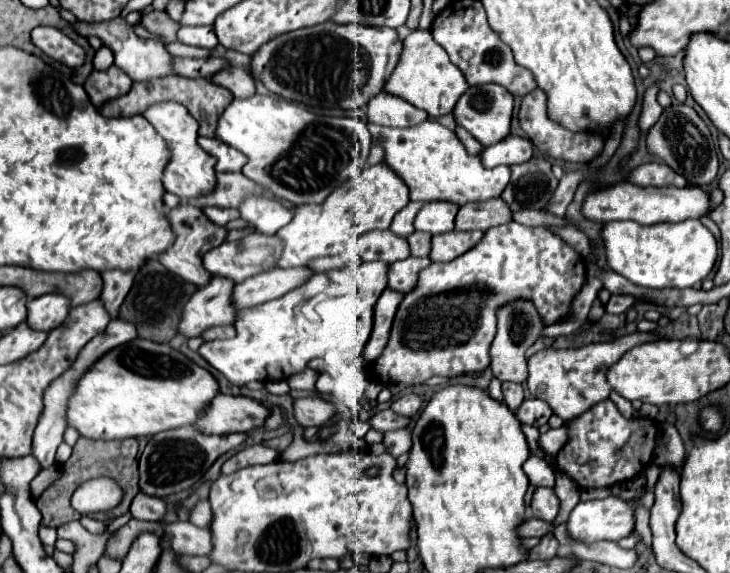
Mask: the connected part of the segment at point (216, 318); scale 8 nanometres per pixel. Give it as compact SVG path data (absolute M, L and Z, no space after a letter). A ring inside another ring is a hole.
M212 276L206 286L198 288L182 306L182 320L176 328L178 334L194 338L206 328L234 324L236 312L230 308L230 288L234 288L234 284L230 284L230 280L218 280L218 276Z

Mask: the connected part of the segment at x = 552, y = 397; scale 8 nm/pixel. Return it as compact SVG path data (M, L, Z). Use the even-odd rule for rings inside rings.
M634 332L630 336L606 340L606 342L592 342L584 344L578 348L546 348L536 352L534 356L528 358L528 390L534 398L544 400L550 404L554 414L558 414L562 420L572 420L586 412L590 406L596 402L602 402L610 396L610 386L606 382L606 368L614 364L624 352L634 348L638 342L648 342L654 340L656 336L644 334L644 332Z

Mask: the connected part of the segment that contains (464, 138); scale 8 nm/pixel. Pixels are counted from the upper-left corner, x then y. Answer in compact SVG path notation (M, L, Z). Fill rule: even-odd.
M456 128L456 134L460 136L460 142L464 144L464 148L466 148L470 154L480 154L480 152L482 152L482 144L478 144L478 140L474 140L464 128Z

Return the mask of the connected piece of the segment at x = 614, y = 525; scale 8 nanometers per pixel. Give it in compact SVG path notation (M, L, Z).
M620 498L578 502L566 522L568 536L576 542L598 542L628 536L634 530L634 512Z

